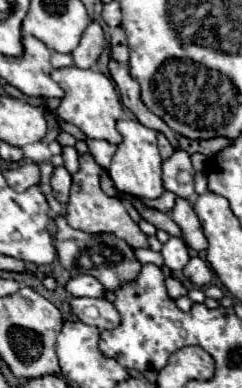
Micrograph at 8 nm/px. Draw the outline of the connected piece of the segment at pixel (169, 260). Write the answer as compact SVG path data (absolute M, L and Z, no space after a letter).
M170 238L160 254L164 256L164 264L170 268L170 270L182 270L186 266L186 262L190 260L190 254L188 254L188 248L186 244L180 240L180 238Z

